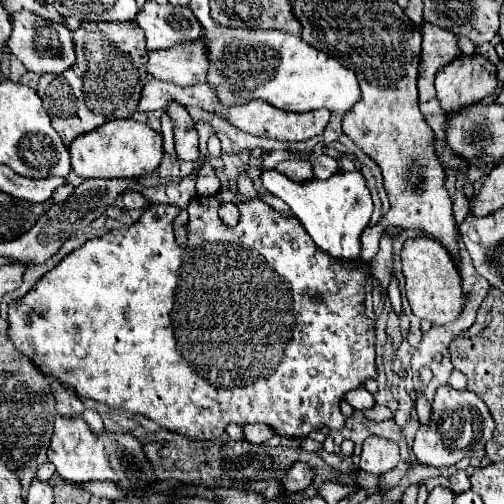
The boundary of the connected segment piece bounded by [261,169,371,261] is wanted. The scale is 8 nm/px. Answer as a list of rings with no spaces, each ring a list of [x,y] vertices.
[[[275,169],[263,171],[261,175],[263,187],[273,193],[275,197],[283,199],[289,209],[297,215],[305,231],[311,235],[311,239],[327,251],[335,259],[343,261],[359,261],[361,249],[355,249],[355,239],[361,237],[361,231],[369,223],[369,207],[371,207],[371,193],[367,187],[367,179],[361,171],[351,173],[335,173],[331,179],[325,181],[305,181],[295,183],[287,179],[285,175],[277,173]]]

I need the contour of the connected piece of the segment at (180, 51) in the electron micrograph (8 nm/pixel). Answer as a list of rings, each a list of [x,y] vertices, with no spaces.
[[[199,39],[195,43],[175,45],[171,49],[149,51],[147,73],[159,81],[171,81],[181,87],[205,83],[207,73],[207,51]]]

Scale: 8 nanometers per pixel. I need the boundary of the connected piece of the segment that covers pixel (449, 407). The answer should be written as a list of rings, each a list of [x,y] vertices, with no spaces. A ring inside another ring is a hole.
[[[449,385],[437,389],[433,399],[431,425],[421,425],[413,441],[413,453],[419,463],[431,467],[449,467],[461,461],[463,457],[473,457],[483,445],[493,437],[493,417],[487,405],[471,391],[455,391]]]

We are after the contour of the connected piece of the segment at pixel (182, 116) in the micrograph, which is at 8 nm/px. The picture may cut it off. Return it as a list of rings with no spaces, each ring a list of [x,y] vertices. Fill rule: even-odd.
[[[169,103],[167,111],[173,119],[177,159],[181,159],[181,161],[199,161],[199,135],[193,127],[191,115],[177,103]]]

